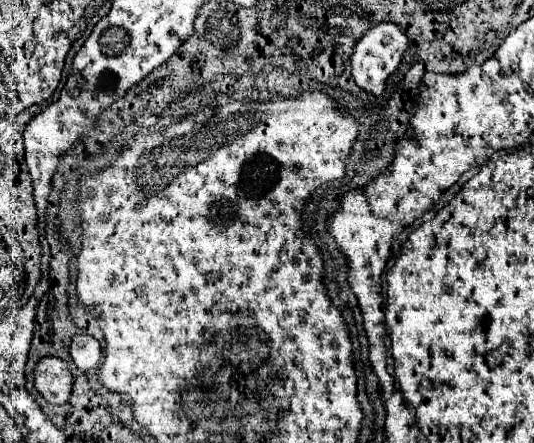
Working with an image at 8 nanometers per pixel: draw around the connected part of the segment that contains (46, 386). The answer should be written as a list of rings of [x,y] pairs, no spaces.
[[[44,357],[34,369],[34,385],[48,403],[66,403],[72,395],[74,377],[66,361]]]

